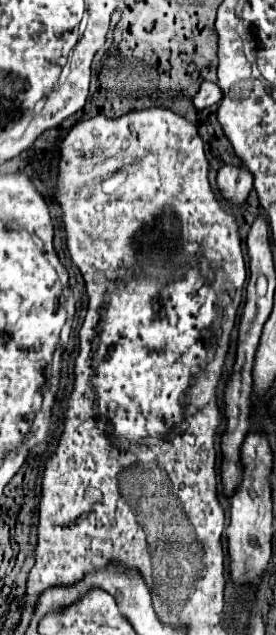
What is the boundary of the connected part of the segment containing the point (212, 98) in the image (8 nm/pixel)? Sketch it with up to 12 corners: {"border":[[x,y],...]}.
{"border":[[205,81],[193,97],[197,111],[219,103],[221,89]]}

